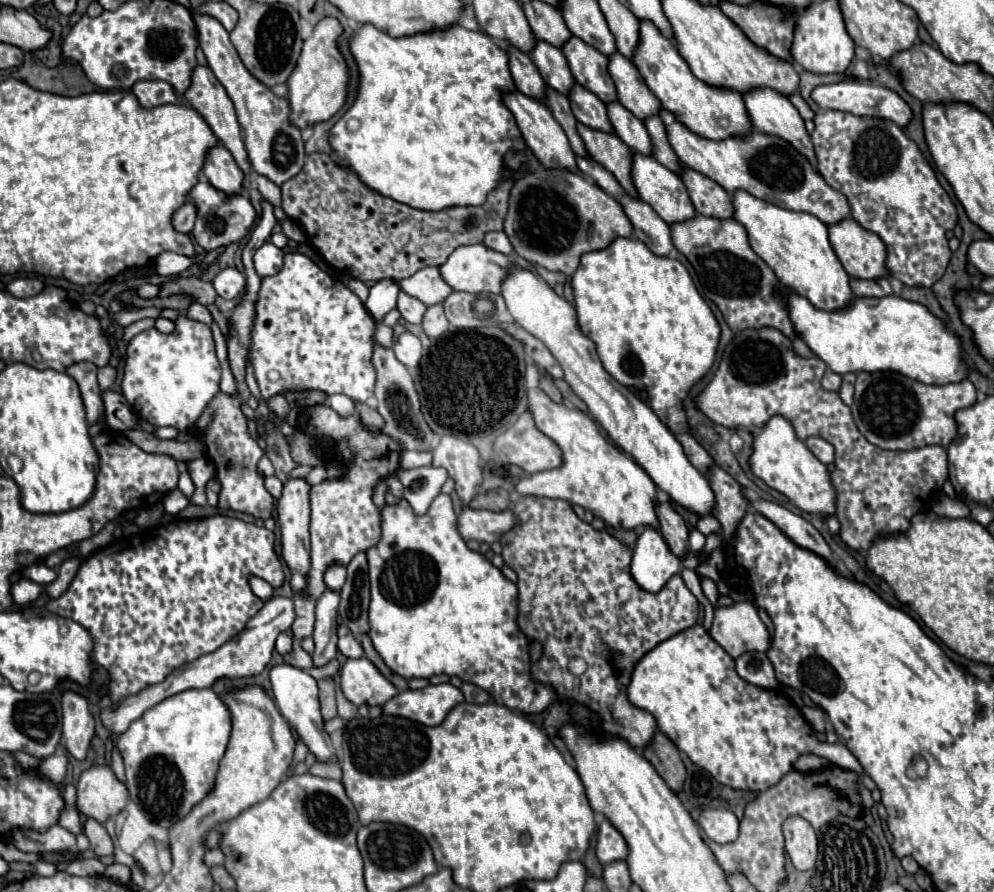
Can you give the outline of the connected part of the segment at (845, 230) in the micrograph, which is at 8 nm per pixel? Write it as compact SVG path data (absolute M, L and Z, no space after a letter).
M851 217L827 225L827 231L829 243L849 277L877 279L887 275L885 245L875 233L863 229Z

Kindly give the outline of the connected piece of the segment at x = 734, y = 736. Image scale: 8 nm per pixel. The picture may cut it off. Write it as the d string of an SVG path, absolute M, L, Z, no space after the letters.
M693 625L647 651L631 673L627 697L635 707L649 711L657 719L659 729L681 751L685 751L693 763L707 769L719 783L733 789L767 791L771 785L777 785L779 779L793 769L797 757L805 753L825 757L833 765L847 771L855 771L859 775L863 773L863 767L843 743L831 745L817 741L811 725L783 691L769 691L743 681L735 673L735 661L701 625Z

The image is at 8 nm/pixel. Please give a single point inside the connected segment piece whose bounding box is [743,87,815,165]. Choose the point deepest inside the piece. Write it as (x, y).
(769, 110)

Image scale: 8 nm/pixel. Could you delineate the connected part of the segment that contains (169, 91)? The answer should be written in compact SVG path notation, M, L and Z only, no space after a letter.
M137 81L131 91L143 109L177 103L177 95L167 81Z

